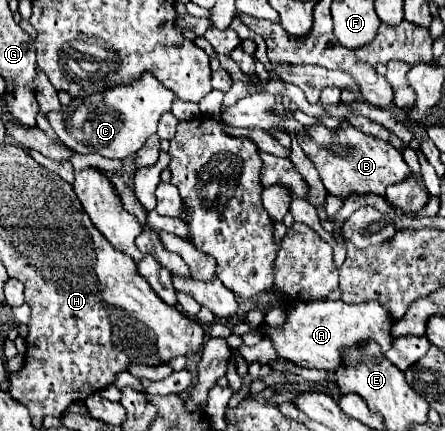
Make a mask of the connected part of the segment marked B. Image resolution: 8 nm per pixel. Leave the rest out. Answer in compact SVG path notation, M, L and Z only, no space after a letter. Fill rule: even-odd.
M344 122L336 132L332 132L324 124L306 128L306 136L296 136L296 140L302 146L304 154L308 156L308 160L316 166L326 190L338 198L348 198L352 194L370 194L370 192L384 194L386 186L398 184L406 180L406 176L410 174L410 168L404 162L402 154L390 142L384 142L374 136L366 136L356 128L352 128L348 122ZM335 144L347 147L349 154L340 156L331 152L329 148Z

